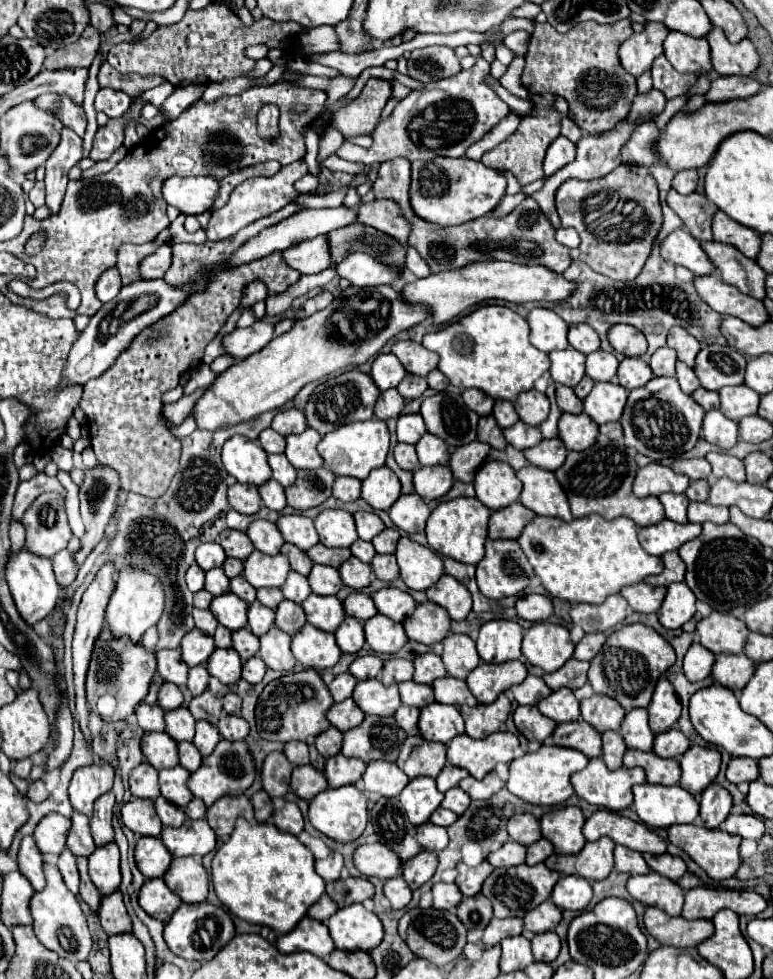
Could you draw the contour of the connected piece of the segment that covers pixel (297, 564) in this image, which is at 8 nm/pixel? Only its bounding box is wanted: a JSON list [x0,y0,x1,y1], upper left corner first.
[280,543,312,575]

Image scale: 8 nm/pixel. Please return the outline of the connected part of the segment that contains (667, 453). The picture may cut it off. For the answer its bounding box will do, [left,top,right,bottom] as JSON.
[620,377,706,461]

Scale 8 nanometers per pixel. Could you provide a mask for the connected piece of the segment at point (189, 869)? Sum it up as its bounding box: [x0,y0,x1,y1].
[164,857,208,903]

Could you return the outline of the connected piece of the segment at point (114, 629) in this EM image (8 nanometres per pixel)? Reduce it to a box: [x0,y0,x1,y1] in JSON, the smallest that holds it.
[106,569,164,643]

